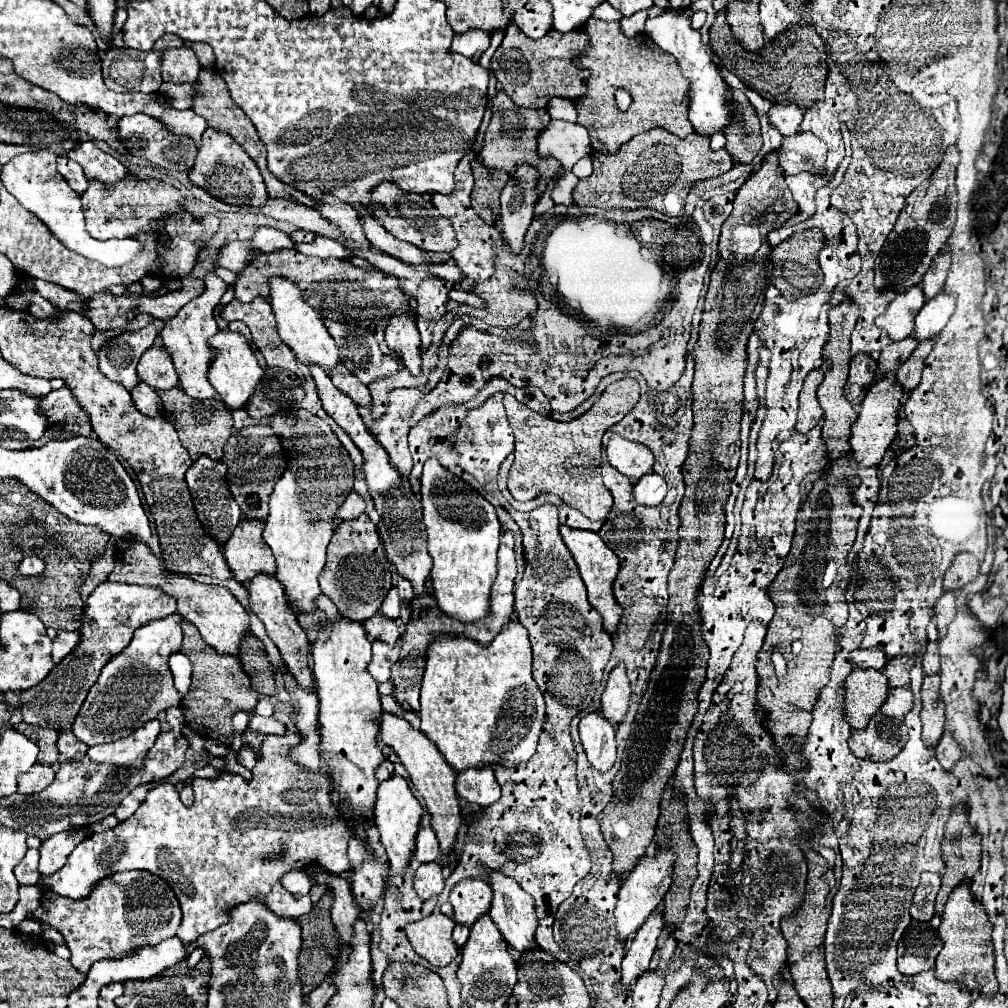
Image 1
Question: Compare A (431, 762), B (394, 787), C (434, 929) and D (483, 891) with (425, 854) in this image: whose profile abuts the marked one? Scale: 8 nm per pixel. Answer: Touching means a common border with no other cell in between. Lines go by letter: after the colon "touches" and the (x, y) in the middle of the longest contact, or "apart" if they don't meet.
A: touches (438, 842)
B: touches (415, 840)
C: apart
D: apart

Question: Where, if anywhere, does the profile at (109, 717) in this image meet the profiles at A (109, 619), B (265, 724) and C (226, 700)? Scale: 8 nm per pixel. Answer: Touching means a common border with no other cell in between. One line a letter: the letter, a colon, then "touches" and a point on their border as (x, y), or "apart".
A: touches (112, 658)
B: apart
C: touches (182, 636)

